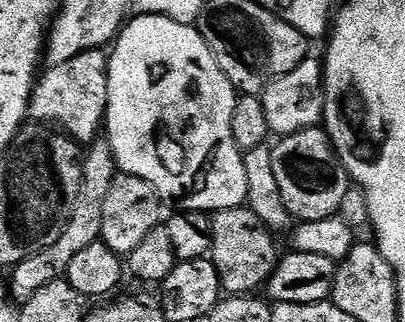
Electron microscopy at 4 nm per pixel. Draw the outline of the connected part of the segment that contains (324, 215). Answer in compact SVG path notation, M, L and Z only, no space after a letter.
M322 126L310 127L282 136L276 143L279 144L271 147L273 173L277 176L277 186L281 188L281 201L285 201L285 209L289 209L292 220L308 223L336 218L341 200L353 184L326 130Z

